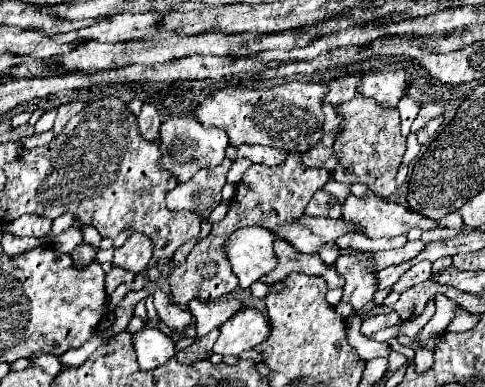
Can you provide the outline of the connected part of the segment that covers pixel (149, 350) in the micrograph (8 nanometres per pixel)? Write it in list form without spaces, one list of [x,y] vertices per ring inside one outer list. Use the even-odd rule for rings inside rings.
[[[144,325],[138,333],[132,333],[132,339],[142,371],[160,367],[176,355],[176,345],[170,343],[170,337],[166,337],[162,331],[154,327]]]

